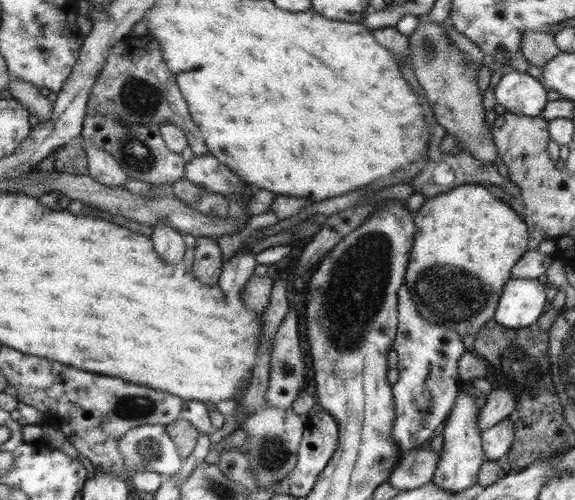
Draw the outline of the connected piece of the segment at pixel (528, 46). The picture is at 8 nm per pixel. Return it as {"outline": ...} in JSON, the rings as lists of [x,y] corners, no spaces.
{"outline":[[[540,30],[523,33],[520,51],[524,59],[534,67],[546,65],[559,53],[552,35]]]}

